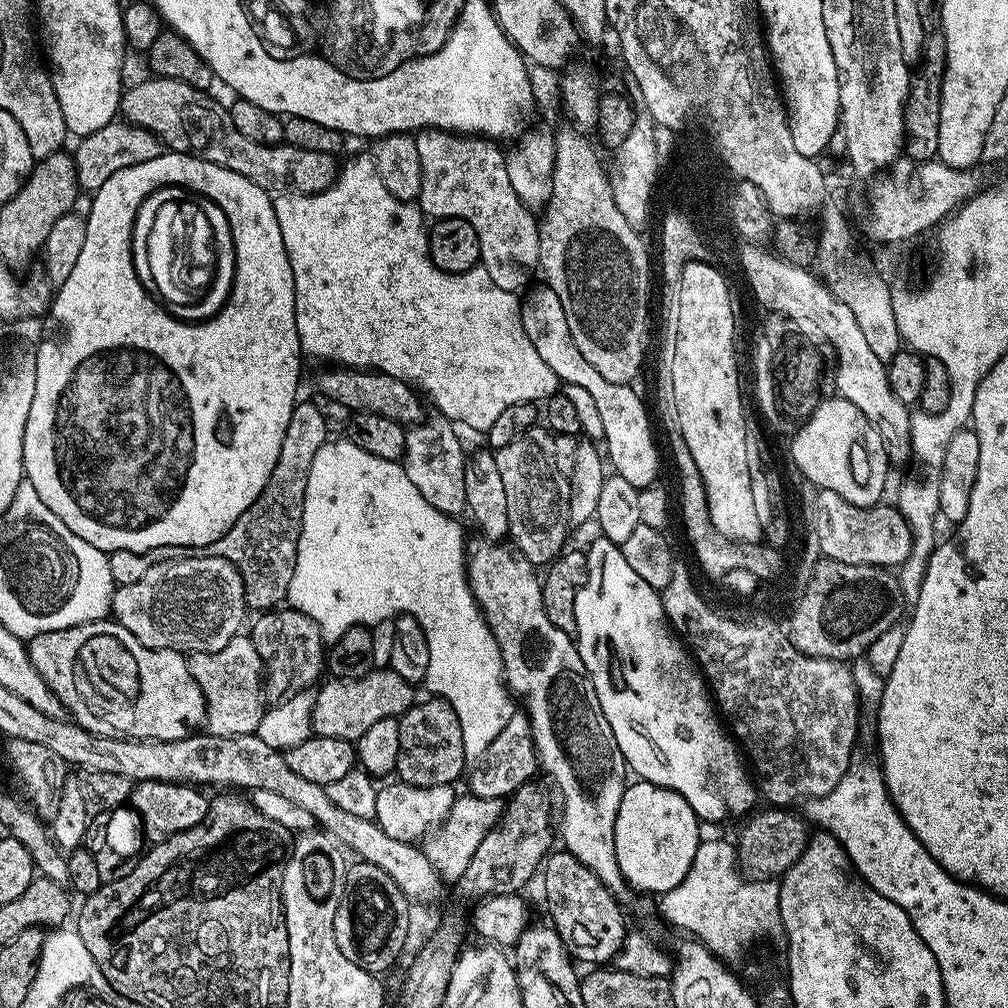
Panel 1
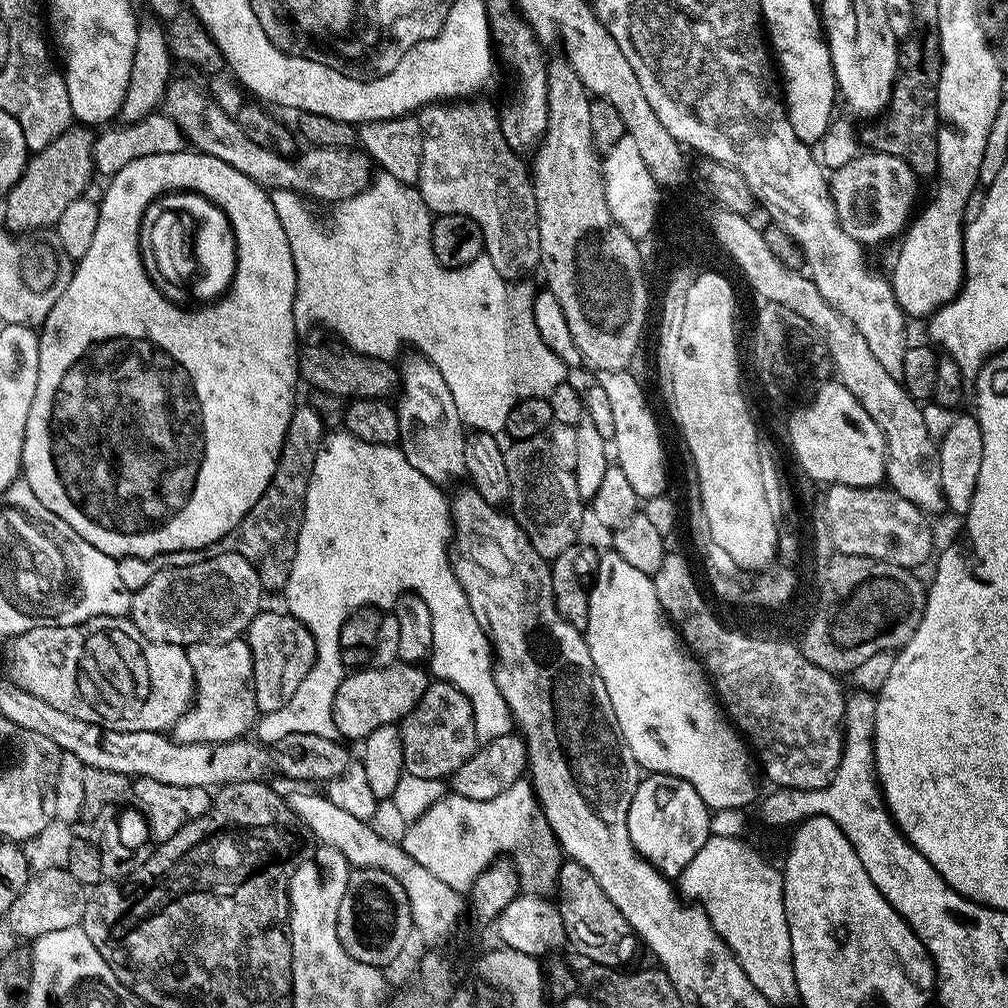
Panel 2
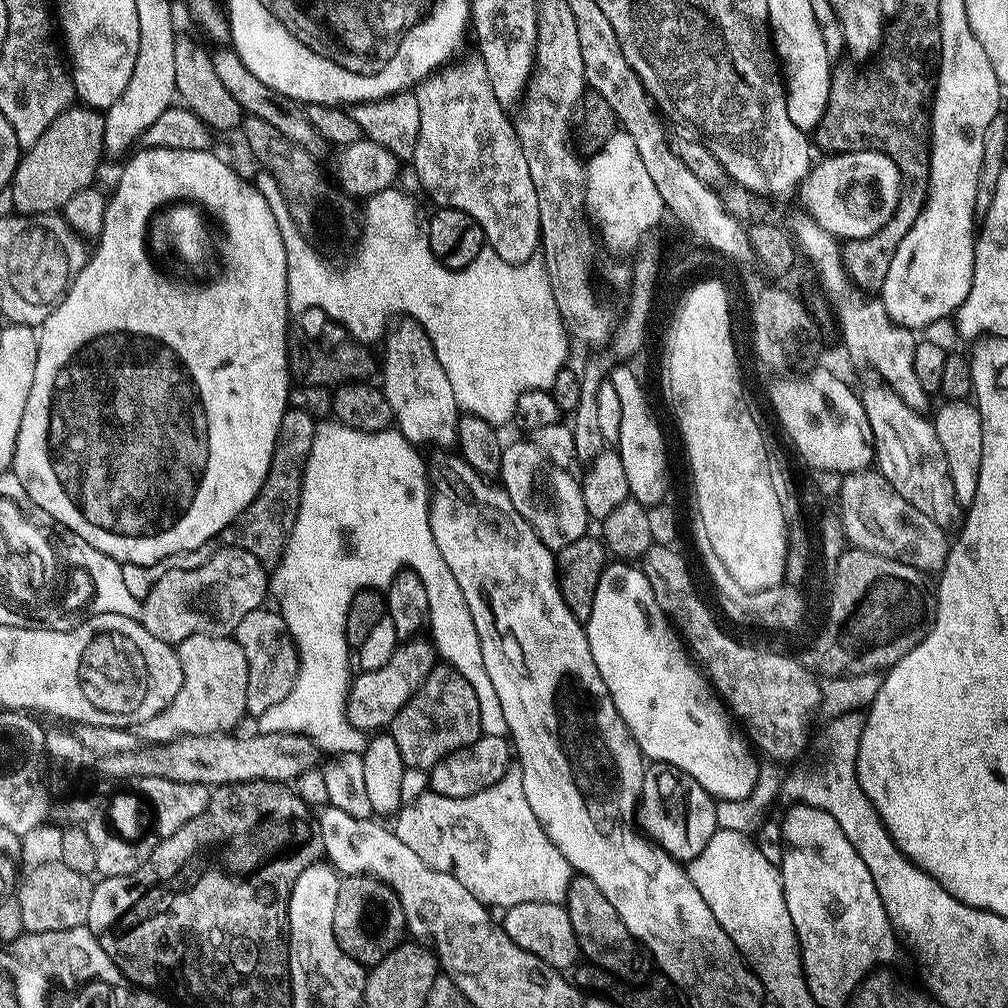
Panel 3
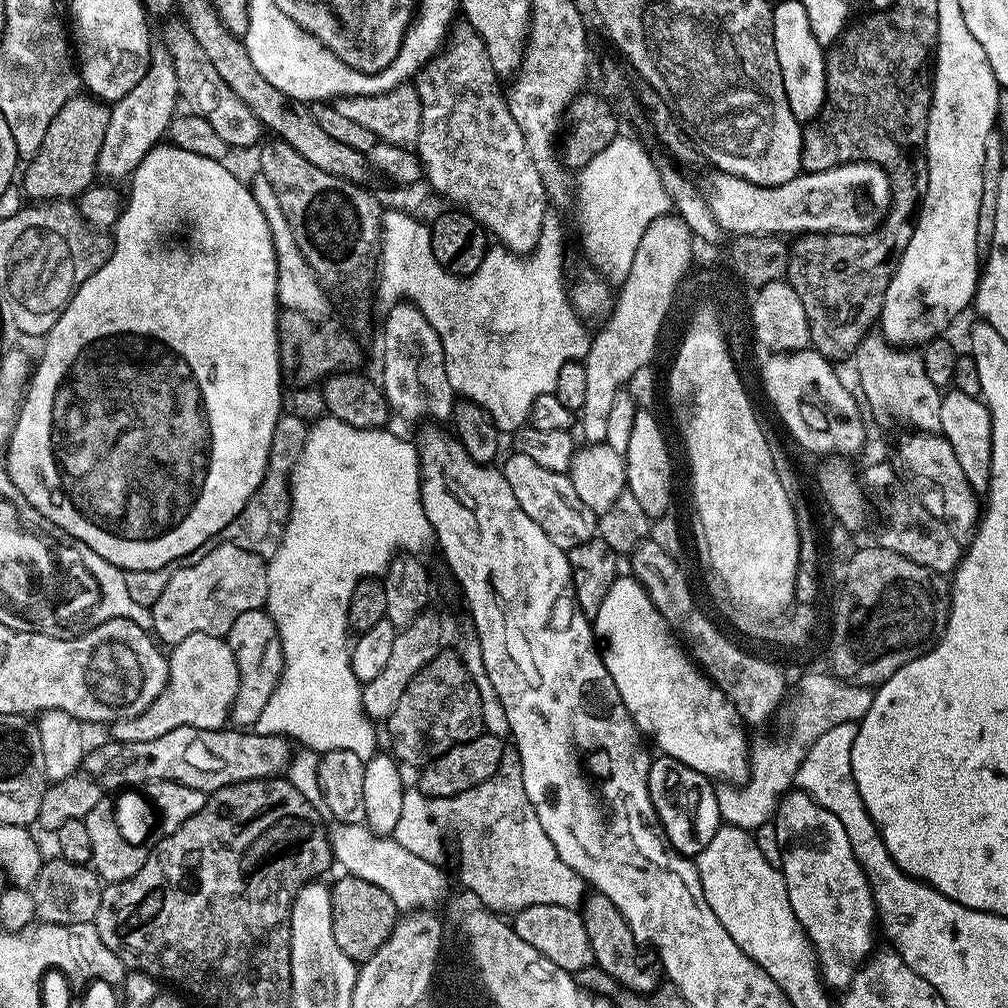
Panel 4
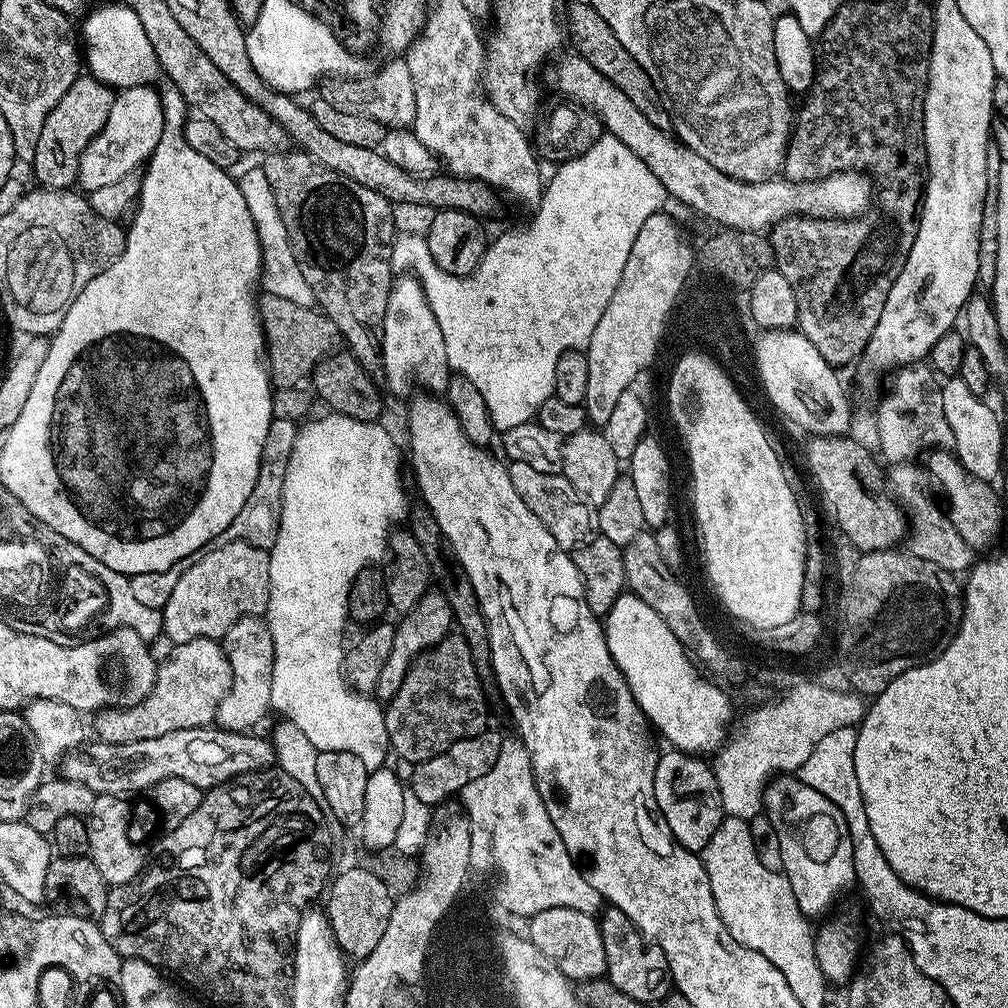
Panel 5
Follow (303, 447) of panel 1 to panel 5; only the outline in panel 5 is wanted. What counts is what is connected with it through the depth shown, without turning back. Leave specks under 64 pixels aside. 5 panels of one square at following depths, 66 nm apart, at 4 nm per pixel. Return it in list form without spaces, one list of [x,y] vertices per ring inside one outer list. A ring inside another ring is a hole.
[[[274,418],[270,422],[270,430],[266,430],[266,440],[262,442],[262,454],[254,490],[250,490],[250,498],[246,498],[246,506],[238,510],[238,518],[234,518],[230,526],[226,526],[223,535],[225,541],[251,540],[268,546],[275,540],[280,529],[280,515],[284,509],[286,470],[290,466],[290,454],[294,450],[297,431],[297,421]]]

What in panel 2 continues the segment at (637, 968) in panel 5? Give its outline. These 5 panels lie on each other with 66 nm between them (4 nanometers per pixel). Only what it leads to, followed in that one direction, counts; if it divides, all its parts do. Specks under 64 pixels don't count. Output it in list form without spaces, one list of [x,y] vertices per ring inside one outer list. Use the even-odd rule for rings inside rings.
[[[565,859],[560,866],[560,873],[556,879],[554,900],[560,909],[560,918],[564,927],[567,943],[580,956],[585,956],[585,961],[593,964],[605,964],[608,968],[620,968],[636,952],[638,937],[632,931],[626,918],[606,898],[606,890],[598,886],[598,878],[586,870],[578,862]]]

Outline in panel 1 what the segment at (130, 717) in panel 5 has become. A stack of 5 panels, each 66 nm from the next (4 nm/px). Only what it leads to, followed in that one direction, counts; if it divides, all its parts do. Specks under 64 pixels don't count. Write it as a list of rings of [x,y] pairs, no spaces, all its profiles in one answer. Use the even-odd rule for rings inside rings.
[[[237,634],[222,650],[194,652],[190,656],[192,677],[204,695],[204,724],[213,736],[250,736],[266,711],[264,663],[251,635]]]

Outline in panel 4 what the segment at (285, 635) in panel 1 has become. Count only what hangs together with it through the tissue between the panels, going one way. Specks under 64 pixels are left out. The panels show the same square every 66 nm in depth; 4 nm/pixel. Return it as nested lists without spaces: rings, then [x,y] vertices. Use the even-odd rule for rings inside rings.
[[[246,610],[246,614],[238,614],[234,626],[230,626],[227,641],[236,653],[240,685],[238,694],[230,711],[231,723],[236,726],[255,725],[258,714],[266,710],[266,702],[270,702],[270,694],[276,689],[280,669],[284,667],[284,655],[276,634],[276,623],[264,610]]]

